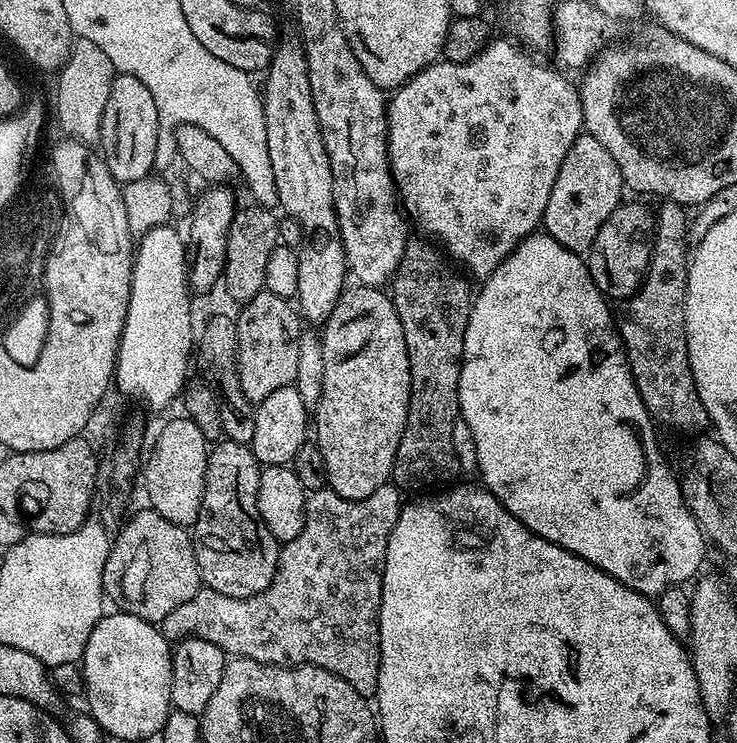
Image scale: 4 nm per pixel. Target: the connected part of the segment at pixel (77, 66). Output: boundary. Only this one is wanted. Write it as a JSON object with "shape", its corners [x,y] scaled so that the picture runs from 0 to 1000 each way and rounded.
{"shape":[[[102,50],[95,67],[95,78],[79,94],[76,108],[76,156],[88,172],[91,182],[121,197],[129,195],[136,186],[138,148],[149,132],[149,116],[159,102],[159,94],[144,78],[144,71],[122,51]]]}

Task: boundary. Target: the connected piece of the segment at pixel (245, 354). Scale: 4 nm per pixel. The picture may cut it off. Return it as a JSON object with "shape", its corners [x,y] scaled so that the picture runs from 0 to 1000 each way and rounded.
{"shape":[[[360,392],[330,405],[327,415],[331,416],[318,425],[323,455],[320,502],[328,530],[334,530],[336,538],[351,541],[366,536],[372,525],[400,518],[410,427],[392,405]]]}

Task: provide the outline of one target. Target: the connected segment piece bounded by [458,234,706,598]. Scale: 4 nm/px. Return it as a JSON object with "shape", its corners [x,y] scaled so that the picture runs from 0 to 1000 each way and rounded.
{"shape":[[[723,315],[711,322],[653,382],[657,384],[645,394],[640,421],[635,425],[621,536],[624,565],[638,573],[638,584],[643,584],[643,600],[649,606],[646,627],[649,641],[657,645],[653,646],[655,655],[668,662],[670,670],[676,670],[676,676],[681,676],[681,681],[687,681],[687,686],[692,686],[692,692],[707,700],[726,721],[741,724],[788,748],[877,803],[894,805],[906,791],[932,787],[932,781],[938,782],[951,769],[958,723],[931,681],[919,637],[912,637],[910,627],[901,620],[901,608],[890,594],[891,572],[866,530],[847,463],[836,444],[832,416],[830,420],[825,416],[826,405],[811,390],[806,374],[801,374],[794,346],[768,336],[768,331],[752,326],[752,320],[741,315]]]}

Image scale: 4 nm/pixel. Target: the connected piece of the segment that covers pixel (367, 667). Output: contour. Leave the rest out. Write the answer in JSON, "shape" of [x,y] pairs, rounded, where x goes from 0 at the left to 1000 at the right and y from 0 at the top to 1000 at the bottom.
{"shape":[[[528,649],[513,654],[507,665],[495,673],[471,673],[452,662],[449,657],[441,654],[422,664],[412,676],[412,712],[404,724],[383,734],[374,771],[369,779],[369,786],[361,794],[345,799],[339,805],[312,805],[307,799],[296,799],[296,794],[273,789],[269,799],[258,805],[258,810],[247,810],[237,821],[231,821],[220,837],[223,857],[231,864],[243,864],[255,860],[258,856],[267,856],[280,864],[290,864],[301,876],[315,886],[339,886],[345,891],[357,894],[376,894],[384,899],[398,899],[406,894],[425,894],[437,902],[448,902],[448,907],[459,907],[459,913],[469,913],[486,934],[497,939],[509,938],[513,929],[513,902],[516,900],[516,806],[518,805],[518,773],[521,771],[521,758],[524,756],[524,735],[529,729],[529,719],[540,703],[540,692],[545,682],[544,658]]]}

